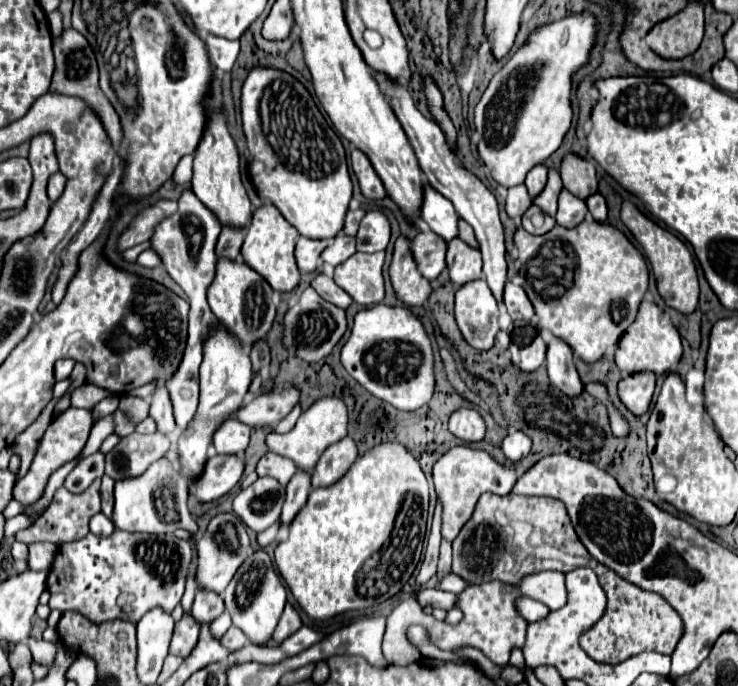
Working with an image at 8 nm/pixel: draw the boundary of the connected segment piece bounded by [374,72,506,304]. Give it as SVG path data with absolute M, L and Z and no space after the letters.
M374 72L374 78L380 84L380 90L390 98L390 104L392 104L414 152L416 152L418 164L420 164L422 172L426 174L426 182L432 188L436 188L440 194L444 194L454 204L456 212L474 228L474 234L476 234L476 240L478 240L478 246L482 252L484 278L488 280L488 286L490 286L494 298L502 304L502 292L504 292L504 284L506 284L506 248L504 248L504 228L502 228L502 222L498 216L498 202L496 202L494 194L484 186L484 182L476 174L472 174L462 162L458 162L456 154L452 152L452 148L446 142L442 128L434 120L430 120L418 112L406 86L384 78L384 74Z

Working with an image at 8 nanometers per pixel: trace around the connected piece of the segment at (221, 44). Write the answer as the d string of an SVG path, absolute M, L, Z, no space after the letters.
M208 34L206 46L208 46L208 56L218 70L224 70L224 72L232 70L240 52L240 40L226 40L226 38Z

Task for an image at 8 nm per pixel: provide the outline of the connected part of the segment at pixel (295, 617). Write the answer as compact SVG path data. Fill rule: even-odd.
M288 602L284 612L282 612L282 618L280 618L280 622L278 622L278 626L276 626L274 634L272 634L272 640L276 640L276 642L286 640L290 634L294 634L300 628L302 628L302 618L300 618L298 610Z

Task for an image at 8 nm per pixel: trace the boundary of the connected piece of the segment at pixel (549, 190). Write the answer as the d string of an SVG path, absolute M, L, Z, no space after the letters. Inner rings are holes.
M552 168L548 174L548 184L544 186L544 190L534 198L534 204L540 206L546 214L554 216L556 208L558 208L558 194L562 190L562 180L560 180L560 172L558 168Z

